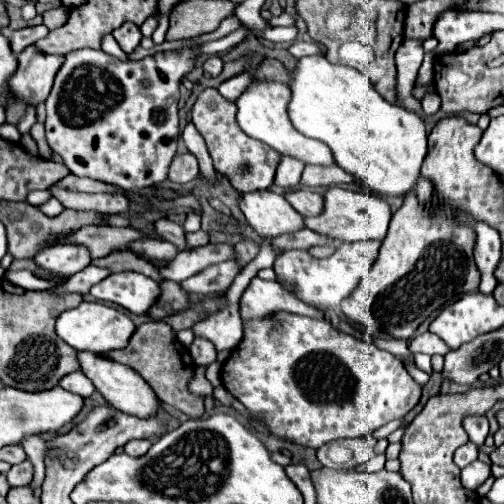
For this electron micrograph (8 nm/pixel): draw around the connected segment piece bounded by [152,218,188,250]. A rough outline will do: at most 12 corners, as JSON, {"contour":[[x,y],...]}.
{"contour":[[160,218],[154,234],[164,240],[188,248],[184,242],[184,228],[172,220]]}

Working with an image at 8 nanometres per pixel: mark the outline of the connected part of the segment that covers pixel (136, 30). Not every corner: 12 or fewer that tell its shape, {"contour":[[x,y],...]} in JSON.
{"contour":[[124,22],[112,32],[120,48],[130,54],[140,46],[140,26]]}

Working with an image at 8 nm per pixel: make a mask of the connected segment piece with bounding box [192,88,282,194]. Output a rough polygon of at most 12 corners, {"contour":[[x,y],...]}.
{"contour":[[206,88],[192,122],[238,192],[272,186],[282,156],[240,130]]}

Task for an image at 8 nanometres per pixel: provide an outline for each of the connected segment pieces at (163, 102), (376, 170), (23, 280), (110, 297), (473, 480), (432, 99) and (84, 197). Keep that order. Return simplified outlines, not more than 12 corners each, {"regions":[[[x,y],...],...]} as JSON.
{"regions":[[[180,54],[64,56],[46,138],[76,176],[160,184]],[[300,58],[290,120],[378,196],[416,192],[420,116],[362,72]],[[28,270],[4,278],[24,290],[48,290],[64,278],[40,280]],[[118,272],[94,284],[96,300],[146,314],[158,284],[138,272]],[[474,460],[462,470],[462,484],[476,490],[490,476],[492,464]],[[428,90],[422,98],[426,116],[438,112],[440,98],[434,90]],[[54,188],[64,208],[121,214],[129,209],[122,194],[80,194]]]}

